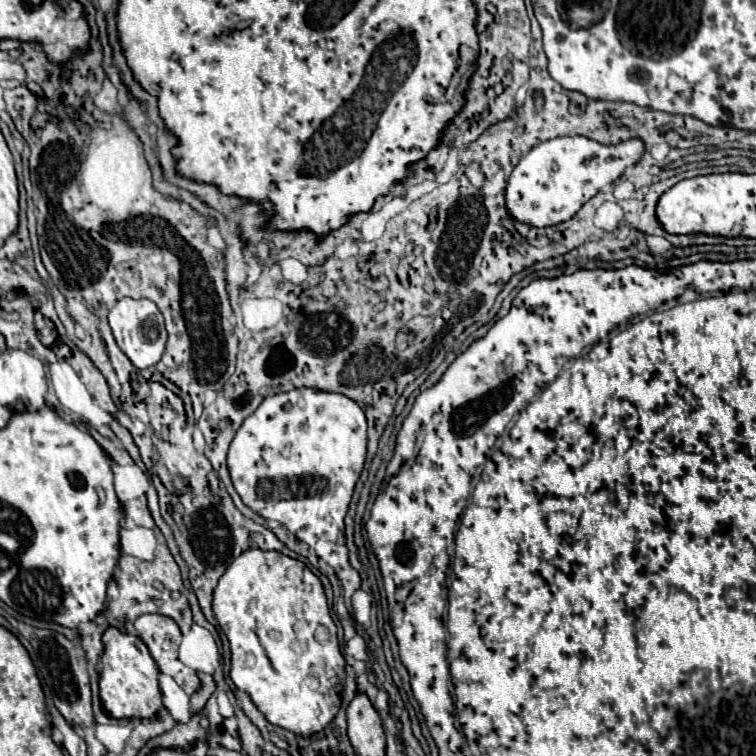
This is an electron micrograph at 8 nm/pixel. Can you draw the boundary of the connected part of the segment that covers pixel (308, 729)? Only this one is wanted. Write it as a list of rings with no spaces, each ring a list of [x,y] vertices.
[[[248,548],[226,568],[218,580],[212,596],[212,612],[230,642],[232,682],[250,694],[252,702],[268,718],[268,722],[294,734],[308,736],[324,730],[328,722],[334,720],[340,708],[344,656],[340,654],[336,624],[330,616],[322,582],[306,568],[304,562],[280,552]]]

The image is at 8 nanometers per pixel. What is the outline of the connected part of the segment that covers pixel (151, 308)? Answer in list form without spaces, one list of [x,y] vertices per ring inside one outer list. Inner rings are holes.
[[[122,298],[110,310],[108,322],[110,322],[110,328],[112,328],[112,334],[114,334],[118,348],[130,358],[130,362],[136,368],[142,370],[142,368],[150,368],[160,362],[160,358],[164,354],[164,346],[166,346],[166,328],[164,328],[162,314],[152,300]]]

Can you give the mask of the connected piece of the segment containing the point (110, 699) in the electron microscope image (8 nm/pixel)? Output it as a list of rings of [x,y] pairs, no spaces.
[[[108,628],[102,636],[104,640],[104,670],[100,676],[100,698],[106,712],[112,718],[154,718],[162,708],[162,692],[158,684],[158,666],[150,656],[146,644],[132,634],[118,628]]]

